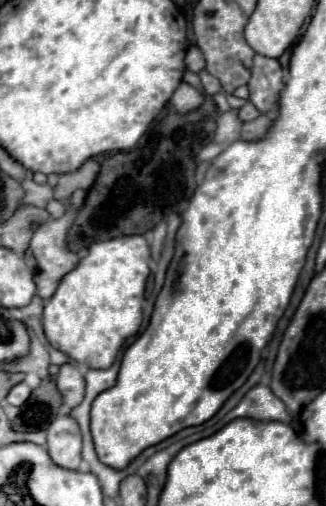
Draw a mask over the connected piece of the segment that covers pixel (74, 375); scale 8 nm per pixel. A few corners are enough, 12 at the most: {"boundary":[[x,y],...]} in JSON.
{"boundary":[[62,364],[56,386],[66,408],[84,398],[84,374],[76,364]]}

